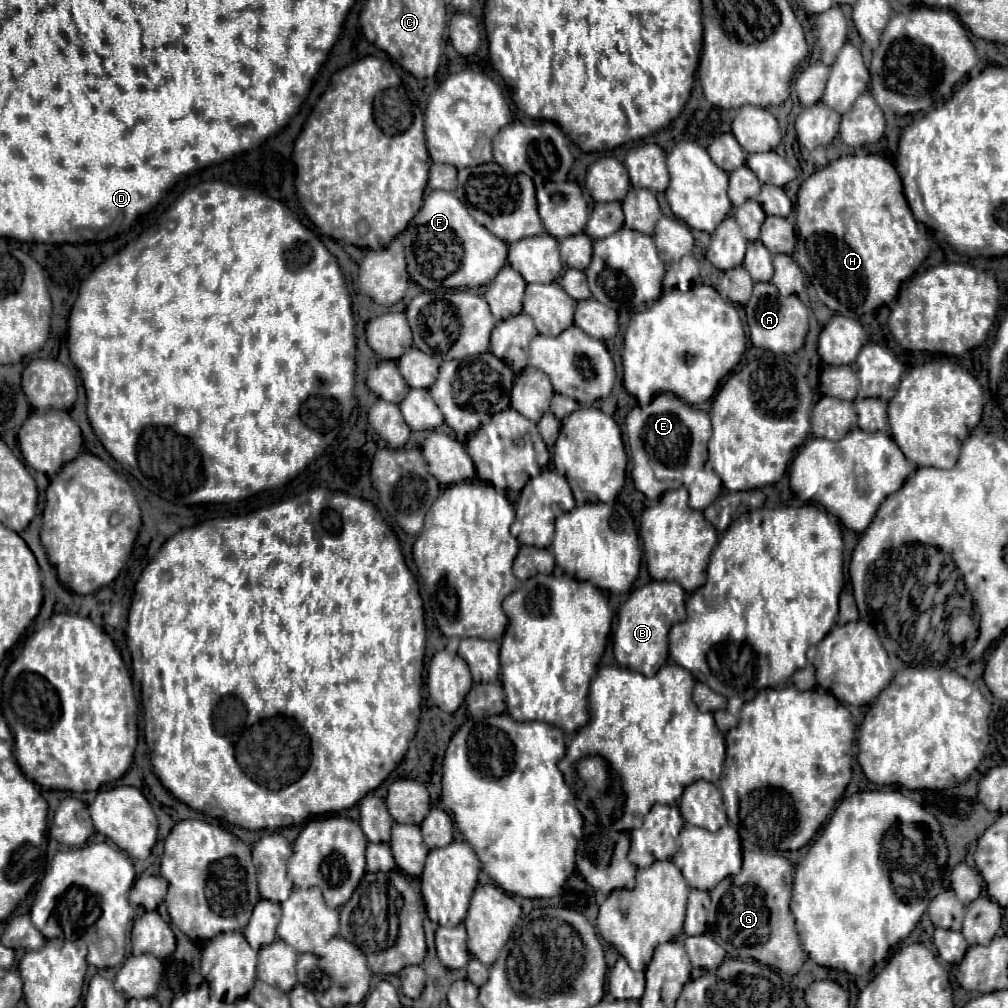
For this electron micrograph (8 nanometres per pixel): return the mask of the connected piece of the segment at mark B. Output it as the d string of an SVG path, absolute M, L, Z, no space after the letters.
M651 581L645 587L635 589L623 603L617 615L617 631L613 635L613 653L617 663L627 665L647 677L653 677L657 669L667 663L669 629L685 619L685 591L673 581Z

